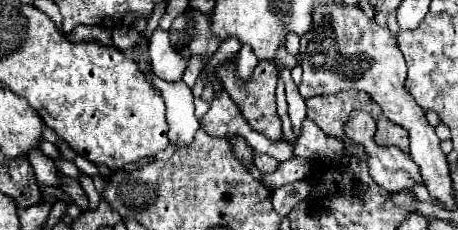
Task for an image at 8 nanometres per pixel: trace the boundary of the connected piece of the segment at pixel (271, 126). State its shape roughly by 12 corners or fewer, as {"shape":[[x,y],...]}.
{"shape":[[232,58],[216,78],[254,130],[280,140],[274,98],[276,66],[258,62],[248,86],[236,82]]}

